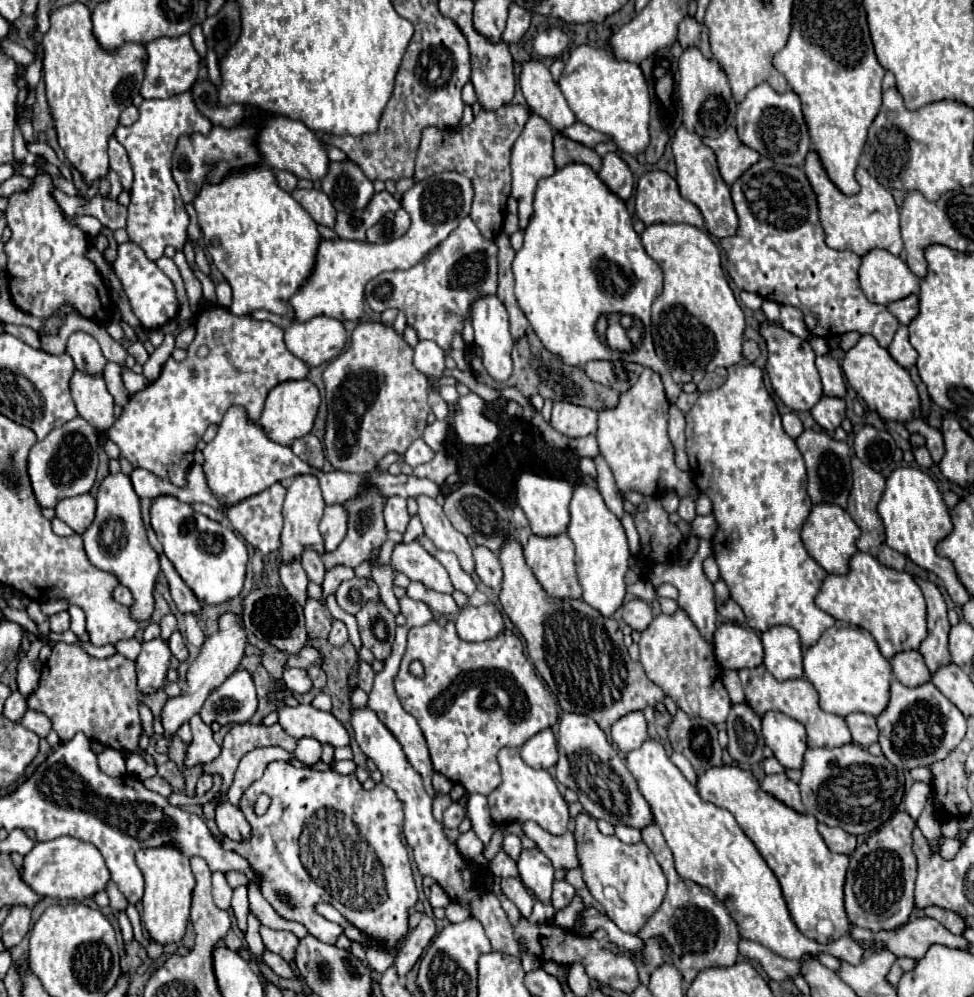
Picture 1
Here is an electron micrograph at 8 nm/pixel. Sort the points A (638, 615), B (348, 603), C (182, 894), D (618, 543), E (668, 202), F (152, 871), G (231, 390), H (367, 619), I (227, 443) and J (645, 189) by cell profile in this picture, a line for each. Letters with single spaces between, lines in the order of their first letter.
A
B
C F
D
E J
G
H
I

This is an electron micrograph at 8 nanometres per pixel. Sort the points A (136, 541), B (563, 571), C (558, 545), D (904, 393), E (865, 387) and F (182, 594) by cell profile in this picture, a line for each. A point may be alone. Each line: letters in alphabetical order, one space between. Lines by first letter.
A
B C
D E
F

